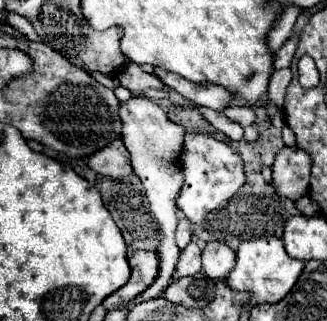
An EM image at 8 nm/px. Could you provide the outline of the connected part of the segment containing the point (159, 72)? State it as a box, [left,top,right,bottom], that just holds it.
[153,68,231,110]

